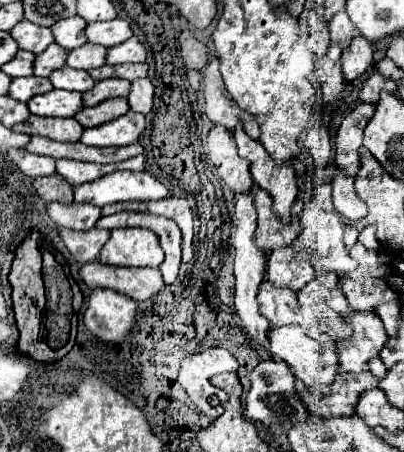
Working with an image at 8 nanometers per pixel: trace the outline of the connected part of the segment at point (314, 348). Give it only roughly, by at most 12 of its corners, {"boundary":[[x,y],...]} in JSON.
{"boundary":[[298,326],[270,330],[282,358],[312,396],[330,394],[338,354]]}

